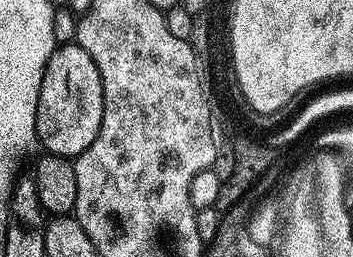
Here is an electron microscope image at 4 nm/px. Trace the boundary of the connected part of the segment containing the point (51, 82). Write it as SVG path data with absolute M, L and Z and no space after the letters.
M60 44L52 51L42 76L42 92L38 96L36 137L47 153L72 160L98 136L104 111L104 89L94 60L81 46Z

